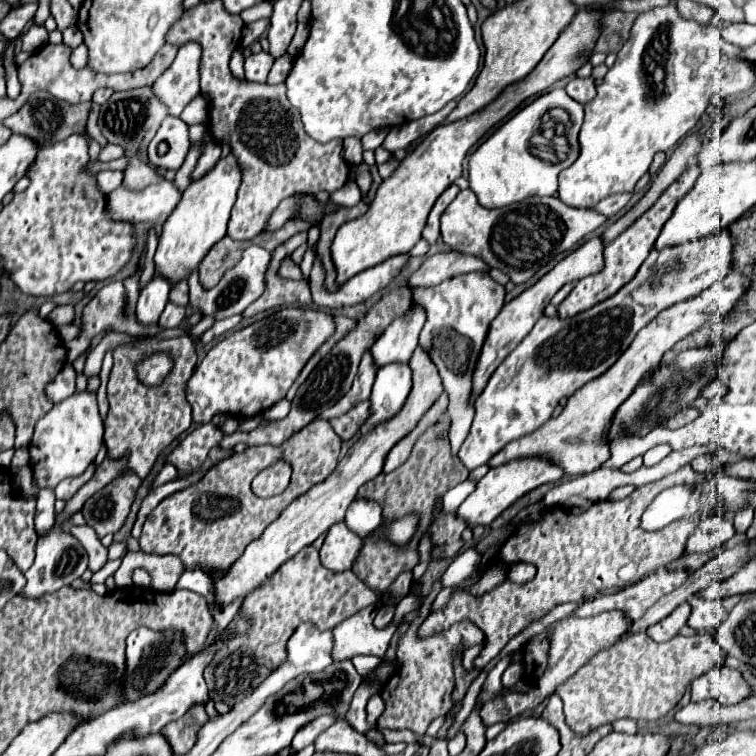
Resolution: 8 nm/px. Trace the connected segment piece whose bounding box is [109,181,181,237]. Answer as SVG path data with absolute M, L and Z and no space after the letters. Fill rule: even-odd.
M175 181L153 183L137 193L117 187L109 193L109 217L113 221L149 222L160 237L162 226L179 199L181 191Z

